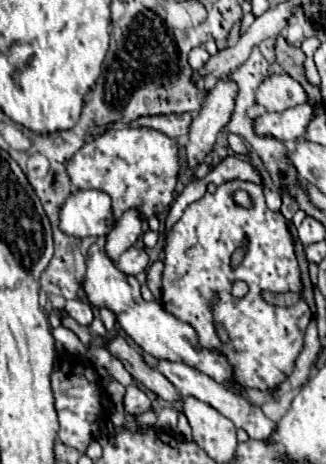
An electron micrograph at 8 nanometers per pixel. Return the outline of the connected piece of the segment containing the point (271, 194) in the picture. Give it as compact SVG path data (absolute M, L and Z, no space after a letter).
M264 188L264 196L268 208L273 211L279 211L282 205L282 199L279 192L276 190L270 190L270 188Z

